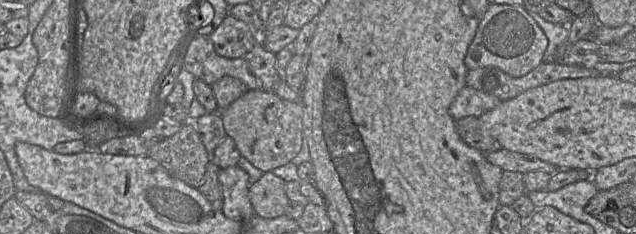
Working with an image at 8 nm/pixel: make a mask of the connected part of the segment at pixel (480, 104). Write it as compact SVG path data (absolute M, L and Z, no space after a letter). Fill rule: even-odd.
M465 86L451 103L449 113L455 120L466 116L479 117L494 109L500 102L495 96Z

